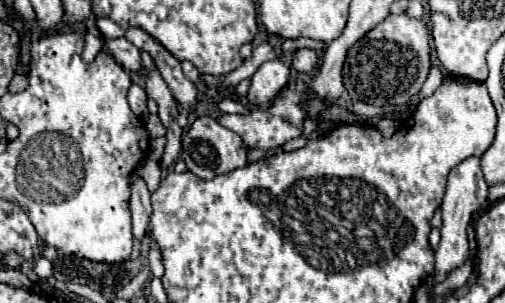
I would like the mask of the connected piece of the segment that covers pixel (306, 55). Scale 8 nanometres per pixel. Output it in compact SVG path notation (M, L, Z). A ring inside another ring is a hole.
M296 50L294 56L292 56L292 68L296 72L302 72L302 74L310 74L318 64L318 56L314 50Z

